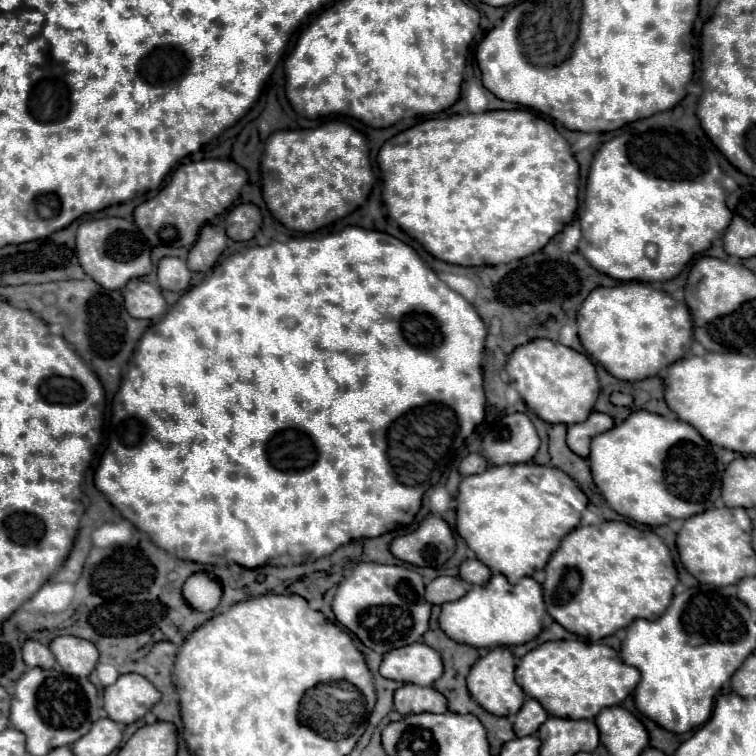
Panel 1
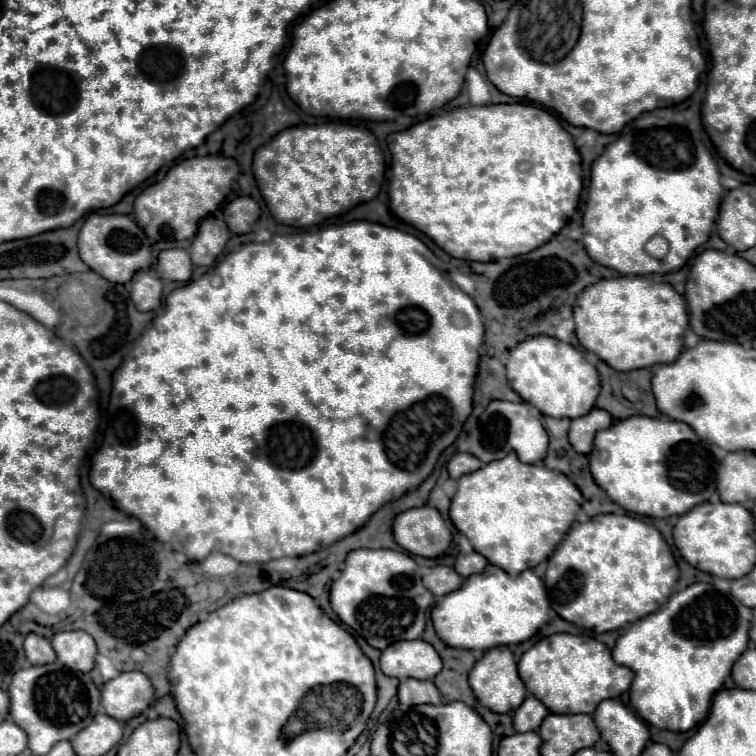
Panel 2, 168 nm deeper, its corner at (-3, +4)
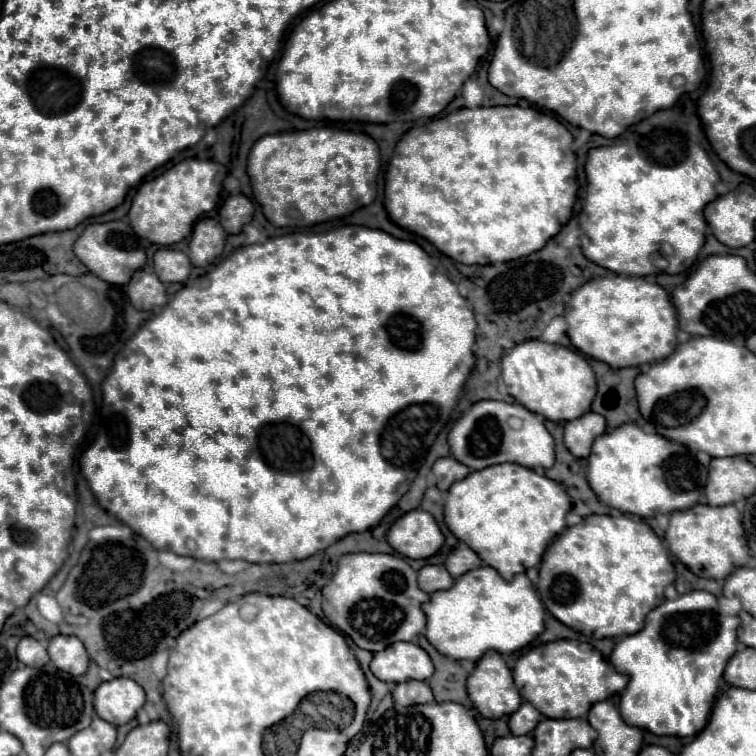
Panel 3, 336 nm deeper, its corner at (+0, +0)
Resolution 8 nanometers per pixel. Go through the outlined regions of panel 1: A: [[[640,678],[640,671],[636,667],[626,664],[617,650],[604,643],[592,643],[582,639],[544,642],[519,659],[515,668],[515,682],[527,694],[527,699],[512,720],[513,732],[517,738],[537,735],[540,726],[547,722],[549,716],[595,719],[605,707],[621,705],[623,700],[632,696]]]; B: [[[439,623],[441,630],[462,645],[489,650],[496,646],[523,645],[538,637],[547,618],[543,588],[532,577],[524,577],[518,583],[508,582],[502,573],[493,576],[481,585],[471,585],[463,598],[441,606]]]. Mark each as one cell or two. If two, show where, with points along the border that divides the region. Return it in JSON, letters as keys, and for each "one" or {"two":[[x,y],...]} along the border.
{"A":{"two":[[527,697],[534,698],[549,715]]},"B":"one"}

